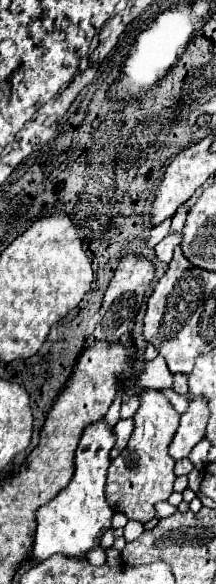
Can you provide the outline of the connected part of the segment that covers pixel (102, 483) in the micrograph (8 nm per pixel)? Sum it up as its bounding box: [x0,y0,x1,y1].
[32,420,114,562]

